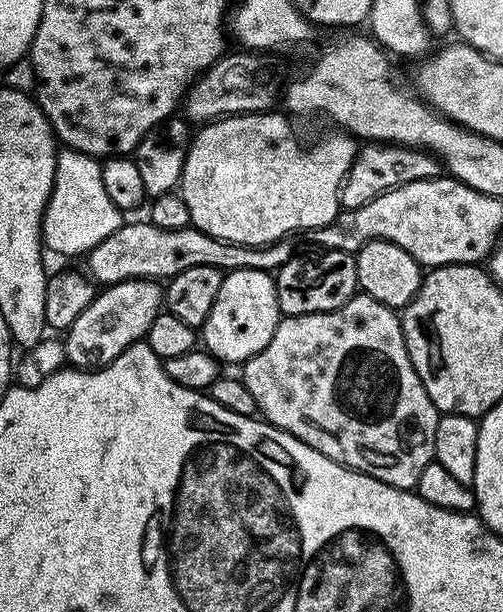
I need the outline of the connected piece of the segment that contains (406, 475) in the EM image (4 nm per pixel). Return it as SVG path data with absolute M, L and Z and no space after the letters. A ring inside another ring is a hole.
M359 292L344 307L336 311L324 311L323 313L309 313L308 315L296 315L295 317L283 316L278 322L276 331L264 347L256 355L252 355L241 366L240 379L244 387L248 387L249 394L256 401L258 413L269 421L277 429L283 429L288 435L308 443L320 455L328 455L336 463L345 465L347 469L354 469L358 473L367 473L369 477L380 479L397 489L413 490L417 486L424 467L434 460L434 444L436 443L436 427L438 426L439 411L428 399L428 391L424 391L424 383L420 383L420 375L416 375L416 367L412 367L412 359L408 355L408 347L404 343L404 331L399 314L390 309L384 303L372 299L367 293Z

